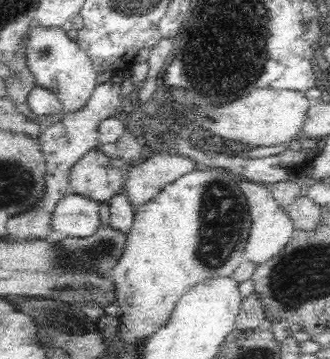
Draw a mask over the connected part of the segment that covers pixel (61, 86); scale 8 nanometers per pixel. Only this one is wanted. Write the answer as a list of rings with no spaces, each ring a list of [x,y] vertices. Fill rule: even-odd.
[[[32,24],[25,37],[26,63],[36,84],[57,95],[65,112],[77,112],[83,108],[97,86],[98,75],[87,54],[62,28],[43,29]]]

